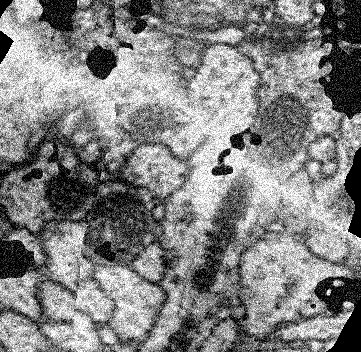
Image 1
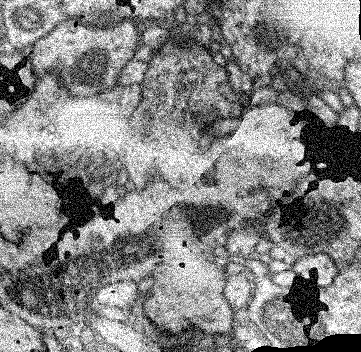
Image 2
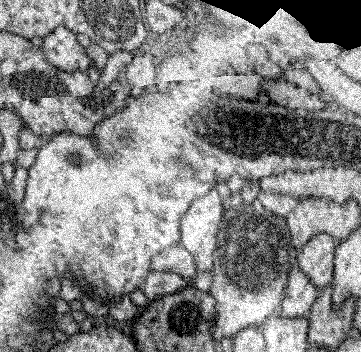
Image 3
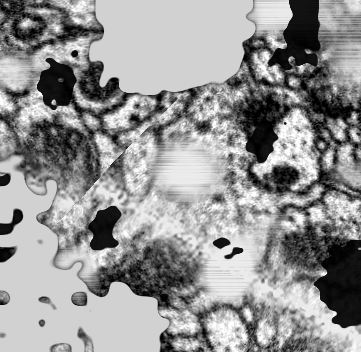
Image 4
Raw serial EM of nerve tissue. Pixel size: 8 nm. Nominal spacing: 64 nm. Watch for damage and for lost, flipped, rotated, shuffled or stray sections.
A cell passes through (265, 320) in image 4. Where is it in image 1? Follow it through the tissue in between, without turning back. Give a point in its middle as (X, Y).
(328, 244)

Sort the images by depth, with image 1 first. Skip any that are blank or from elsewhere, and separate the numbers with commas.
1, 2, 3, 4

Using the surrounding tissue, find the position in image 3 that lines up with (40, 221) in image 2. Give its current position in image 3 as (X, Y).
(319, 198)

